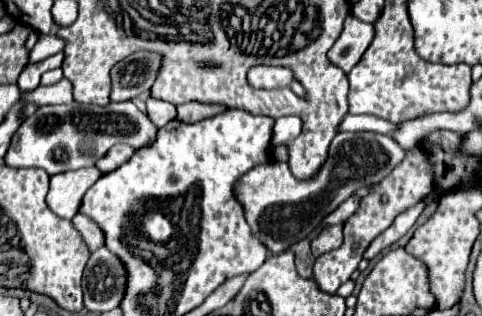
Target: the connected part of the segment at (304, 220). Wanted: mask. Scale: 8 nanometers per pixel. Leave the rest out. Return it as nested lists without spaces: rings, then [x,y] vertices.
[[[340,132],[332,140],[328,158],[316,178],[298,182],[287,162],[260,164],[244,174],[236,184],[236,196],[244,204],[246,222],[252,234],[264,242],[272,254],[284,252],[290,244],[308,238],[318,228],[322,218],[350,198],[358,188],[372,186],[392,172],[404,158],[404,150],[384,134],[376,132]]]

